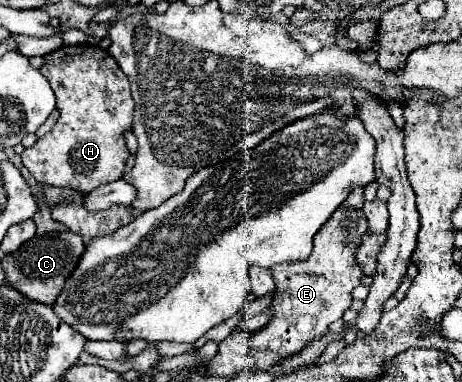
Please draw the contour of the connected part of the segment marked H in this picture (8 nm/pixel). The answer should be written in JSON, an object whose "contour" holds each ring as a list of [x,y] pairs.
{"contour":[[[90,43],[60,47],[44,57],[40,73],[56,93],[60,119],[50,133],[24,149],[22,163],[38,183],[72,187],[88,193],[104,183],[118,181],[130,157],[124,133],[132,129],[134,99],[128,77],[120,71],[116,59]]]}

